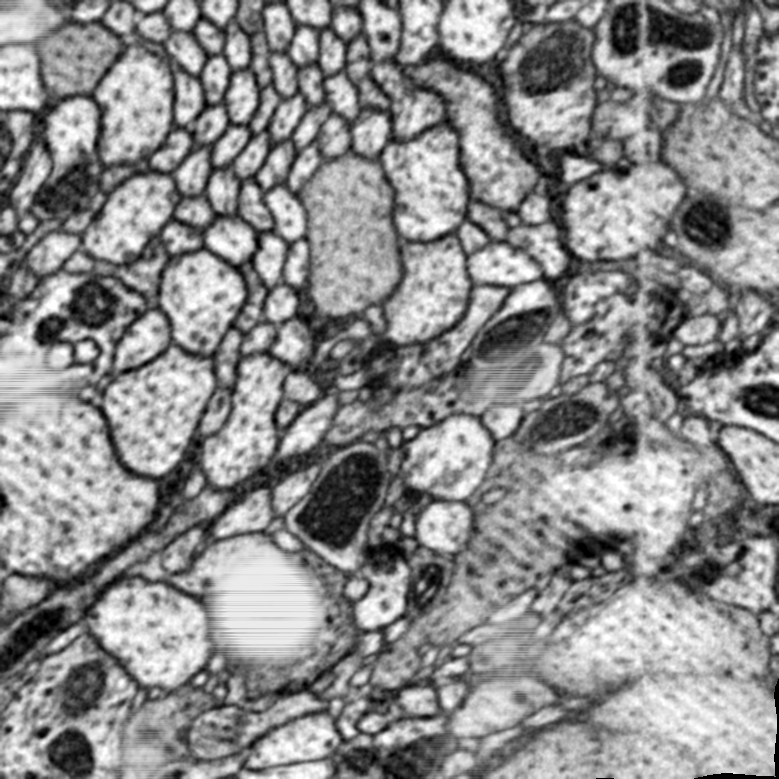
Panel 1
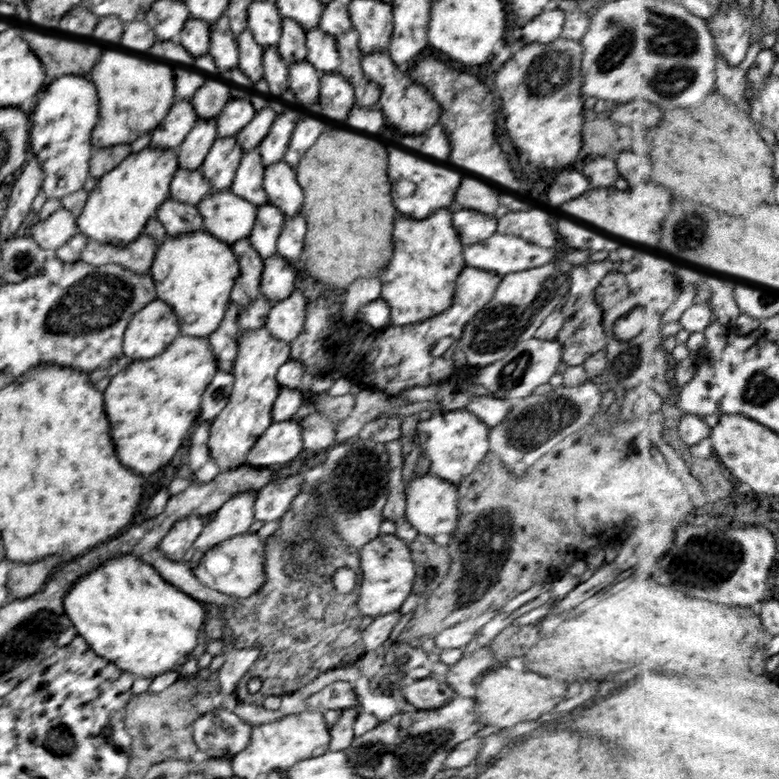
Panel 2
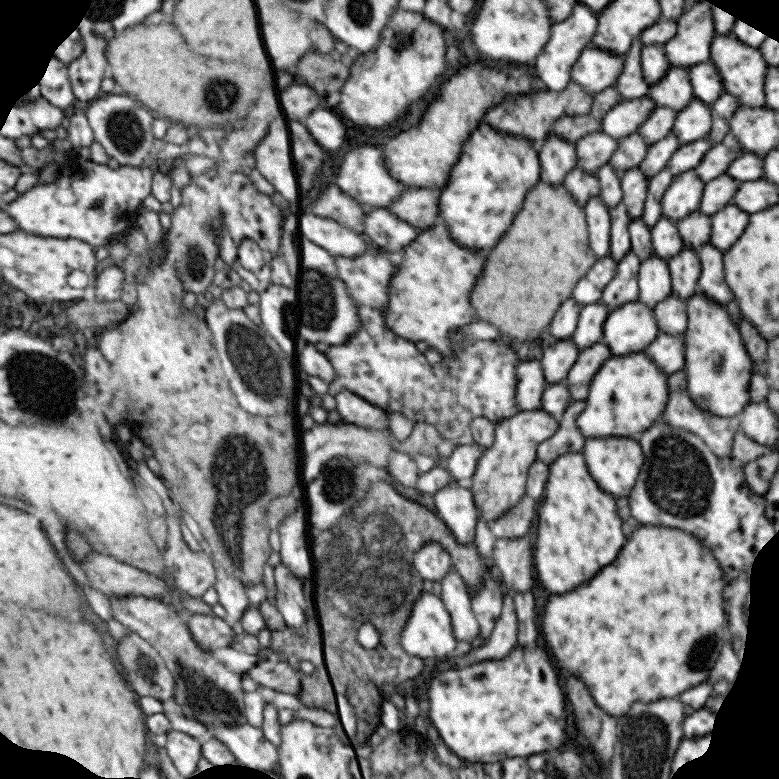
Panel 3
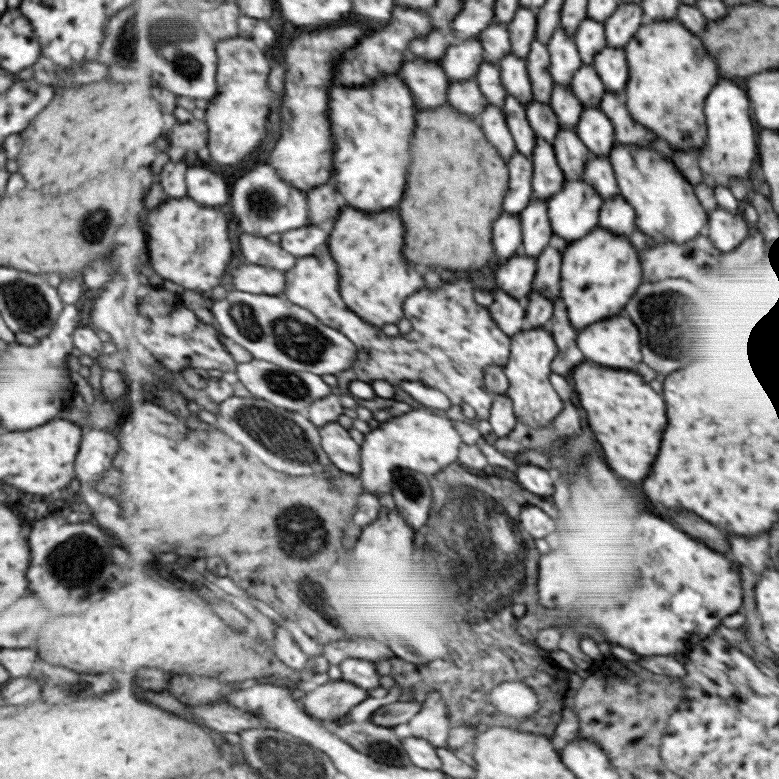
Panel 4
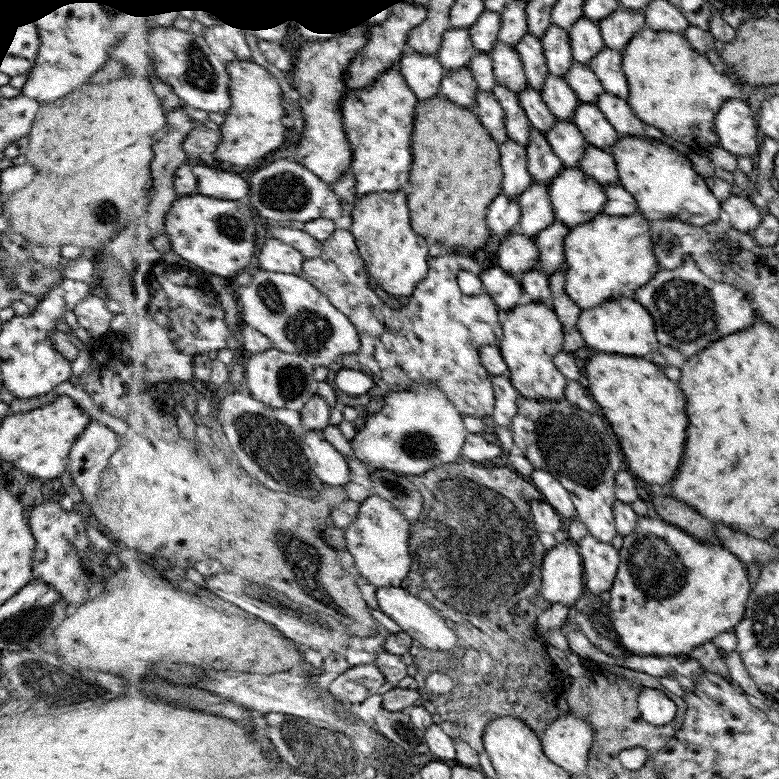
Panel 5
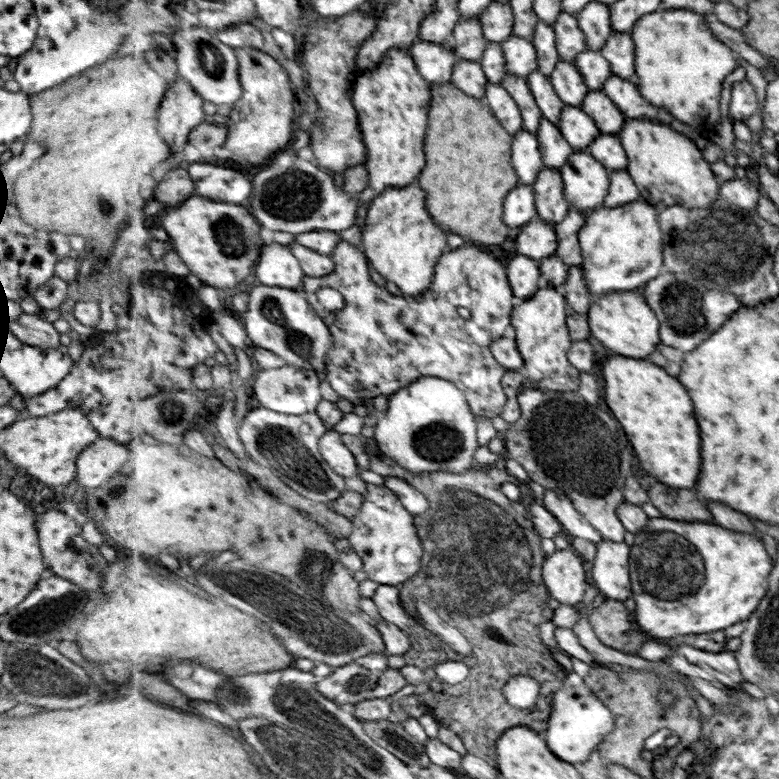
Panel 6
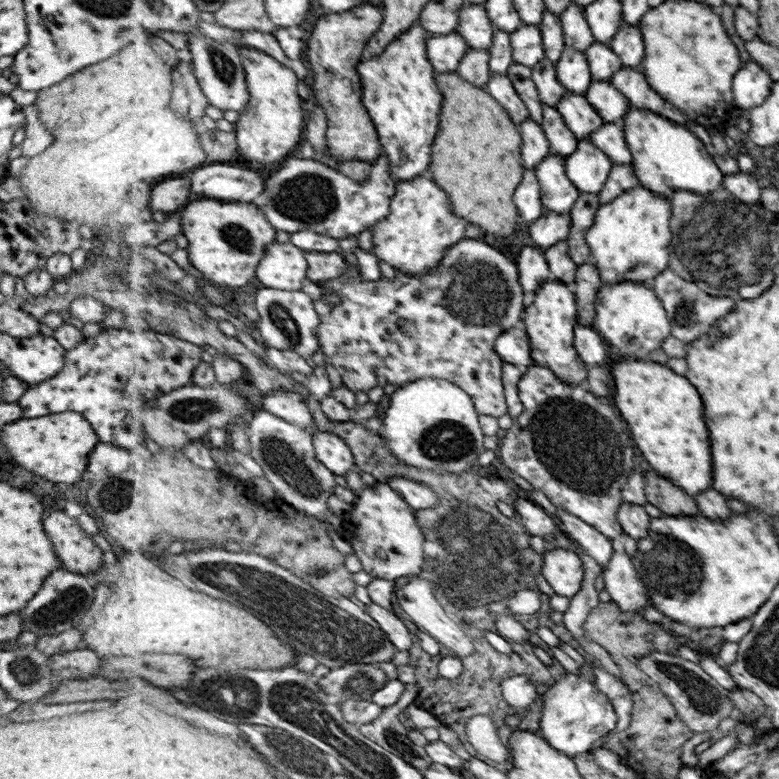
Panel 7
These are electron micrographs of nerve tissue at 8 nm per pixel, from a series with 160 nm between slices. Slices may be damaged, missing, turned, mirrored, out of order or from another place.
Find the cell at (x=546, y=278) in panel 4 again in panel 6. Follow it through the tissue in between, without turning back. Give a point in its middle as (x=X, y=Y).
(x=569, y=251)

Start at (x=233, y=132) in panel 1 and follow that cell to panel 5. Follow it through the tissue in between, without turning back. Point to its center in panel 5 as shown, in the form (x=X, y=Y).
(x=561, y=100)

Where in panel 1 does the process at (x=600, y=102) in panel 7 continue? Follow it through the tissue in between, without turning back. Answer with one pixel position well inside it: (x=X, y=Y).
(x=189, y=177)

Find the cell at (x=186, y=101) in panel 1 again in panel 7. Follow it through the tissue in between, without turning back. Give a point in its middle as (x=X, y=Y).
(x=629, y=43)

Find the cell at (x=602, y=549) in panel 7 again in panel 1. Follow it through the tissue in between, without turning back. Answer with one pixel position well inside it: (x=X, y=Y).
(x=307, y=428)

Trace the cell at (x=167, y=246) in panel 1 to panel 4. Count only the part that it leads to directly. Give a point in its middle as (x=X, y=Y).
(x=618, y=215)

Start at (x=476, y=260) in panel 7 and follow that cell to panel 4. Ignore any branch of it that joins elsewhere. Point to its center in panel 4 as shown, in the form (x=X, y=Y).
(x=455, y=339)

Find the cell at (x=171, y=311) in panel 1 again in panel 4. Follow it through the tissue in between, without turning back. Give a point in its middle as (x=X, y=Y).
(x=599, y=276)

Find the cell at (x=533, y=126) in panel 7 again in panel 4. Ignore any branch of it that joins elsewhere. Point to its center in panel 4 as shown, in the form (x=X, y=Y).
(x=520, y=193)

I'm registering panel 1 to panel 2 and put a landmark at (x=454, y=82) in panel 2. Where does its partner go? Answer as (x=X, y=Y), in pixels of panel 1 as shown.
(x=457, y=72)

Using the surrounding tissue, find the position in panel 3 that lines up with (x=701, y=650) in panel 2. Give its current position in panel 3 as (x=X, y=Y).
(x=0, y=467)

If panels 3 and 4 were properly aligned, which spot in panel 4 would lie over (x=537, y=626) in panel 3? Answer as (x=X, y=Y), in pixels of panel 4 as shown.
(x=637, y=513)

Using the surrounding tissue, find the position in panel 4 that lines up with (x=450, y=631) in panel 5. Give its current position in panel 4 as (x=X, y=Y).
(x=445, y=646)

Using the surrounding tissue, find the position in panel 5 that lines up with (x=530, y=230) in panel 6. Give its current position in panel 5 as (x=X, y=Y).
(x=520, y=231)

